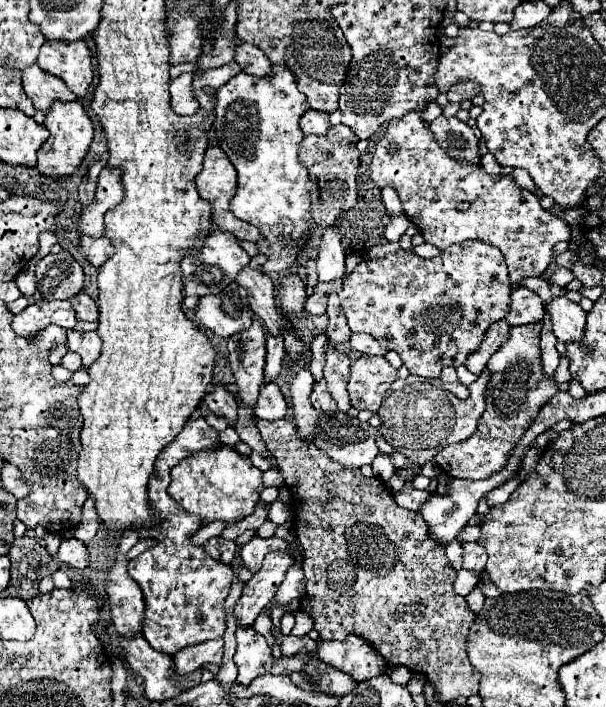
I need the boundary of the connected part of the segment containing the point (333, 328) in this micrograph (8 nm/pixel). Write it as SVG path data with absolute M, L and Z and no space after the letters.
M329 294L329 306L327 306L327 318L329 318L329 324L327 324L327 340L329 340L329 346L339 346L339 344L345 344L351 336L351 330L347 326L347 318L345 318L345 312L339 304L339 298L337 294Z

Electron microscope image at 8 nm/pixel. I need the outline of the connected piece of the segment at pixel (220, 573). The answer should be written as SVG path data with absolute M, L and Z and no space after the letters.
M191 418L179 436L171 442L171 452L159 454L159 460L155 462L155 474L159 478L151 478L147 488L149 506L159 516L159 522L145 530L139 530L139 538L151 538L157 540L157 544L127 564L129 576L139 584L145 596L145 620L141 634L151 644L151 648L169 656L187 646L223 638L227 628L225 598L229 596L233 582L231 564L219 564L203 546L195 546L191 542L191 536L201 530L203 524L199 524L199 516L183 512L183 508L179 508L179 504L175 504L175 500L171 500L167 494L167 476L171 468L189 454L215 446L219 446L217 430L211 428L205 418Z

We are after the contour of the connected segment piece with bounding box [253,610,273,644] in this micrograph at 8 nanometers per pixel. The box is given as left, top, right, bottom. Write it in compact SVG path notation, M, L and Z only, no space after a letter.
M263 610L263 612L259 614L259 618L255 620L253 628L255 628L261 636L265 636L265 640L269 640L269 644L273 644L273 634L271 634L273 624L271 624L271 620L269 620L269 616L267 616L267 612L265 612L265 610Z

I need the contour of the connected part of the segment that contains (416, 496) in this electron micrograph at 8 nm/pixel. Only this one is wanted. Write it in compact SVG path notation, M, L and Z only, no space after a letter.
M407 482L397 494L393 494L393 500L401 506L401 508L407 508L407 510L419 510L421 504L429 498L431 494L425 492L425 490L415 490L411 482Z

